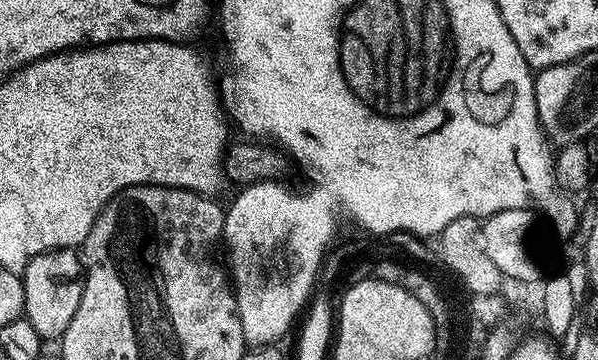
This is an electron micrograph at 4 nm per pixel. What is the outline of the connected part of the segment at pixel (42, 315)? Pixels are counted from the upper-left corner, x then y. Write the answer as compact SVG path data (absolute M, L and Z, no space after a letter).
M53 249L33 257L20 277L20 292L24 315L36 327L43 339L61 339L72 315L80 307L84 270L79 254L74 249Z

